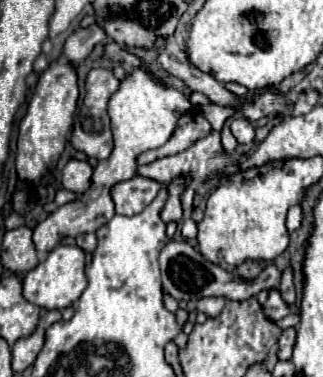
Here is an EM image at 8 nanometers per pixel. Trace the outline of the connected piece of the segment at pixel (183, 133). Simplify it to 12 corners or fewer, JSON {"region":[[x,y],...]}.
{"region":[[198,111],[180,117],[172,139],[140,155],[139,165],[176,155],[212,127]]}

